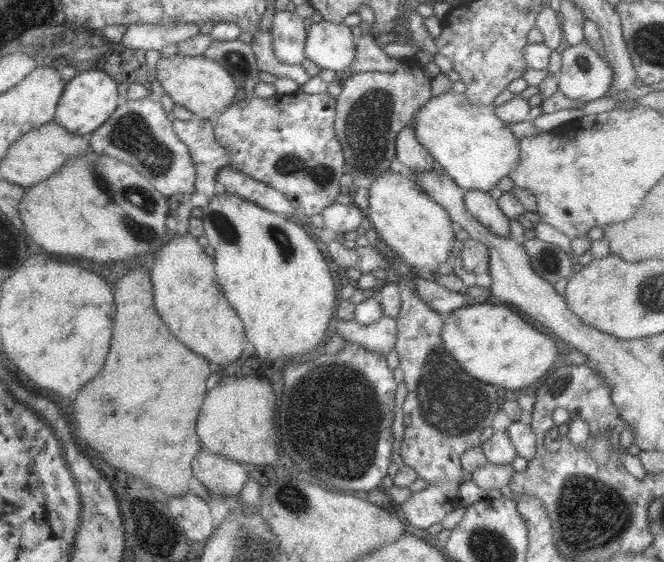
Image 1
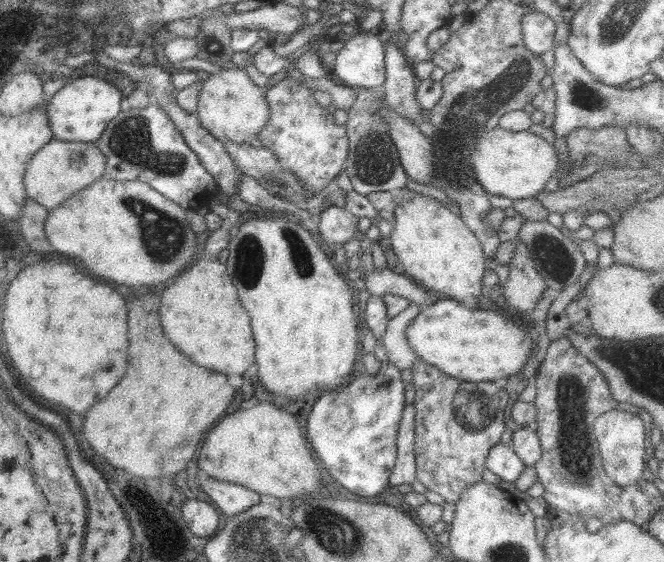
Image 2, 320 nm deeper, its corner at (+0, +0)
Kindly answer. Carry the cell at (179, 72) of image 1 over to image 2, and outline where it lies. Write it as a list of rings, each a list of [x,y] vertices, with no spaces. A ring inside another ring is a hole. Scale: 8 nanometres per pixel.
[[[243,68],[226,69],[209,75],[202,80],[202,87],[197,99],[195,115],[200,125],[218,141],[232,142],[233,144],[254,143],[256,134],[264,128],[270,115],[264,94],[267,86],[257,87]]]

